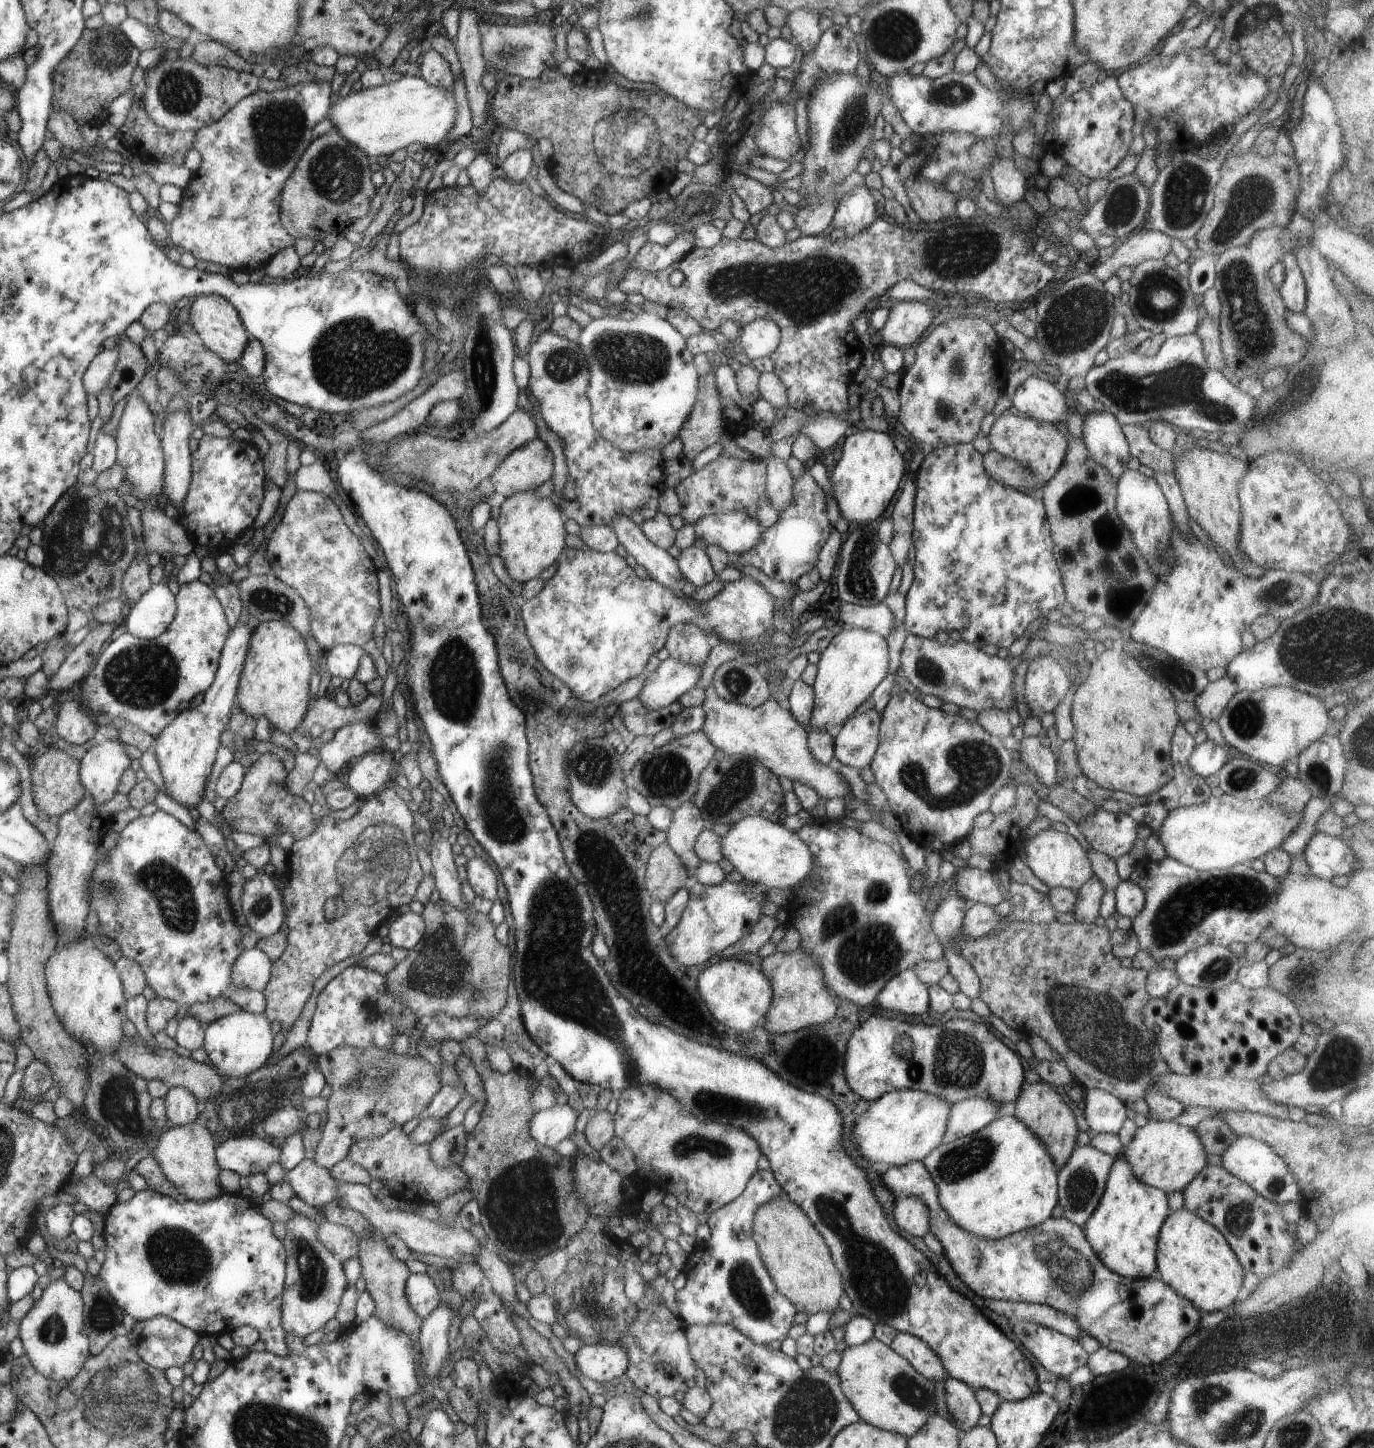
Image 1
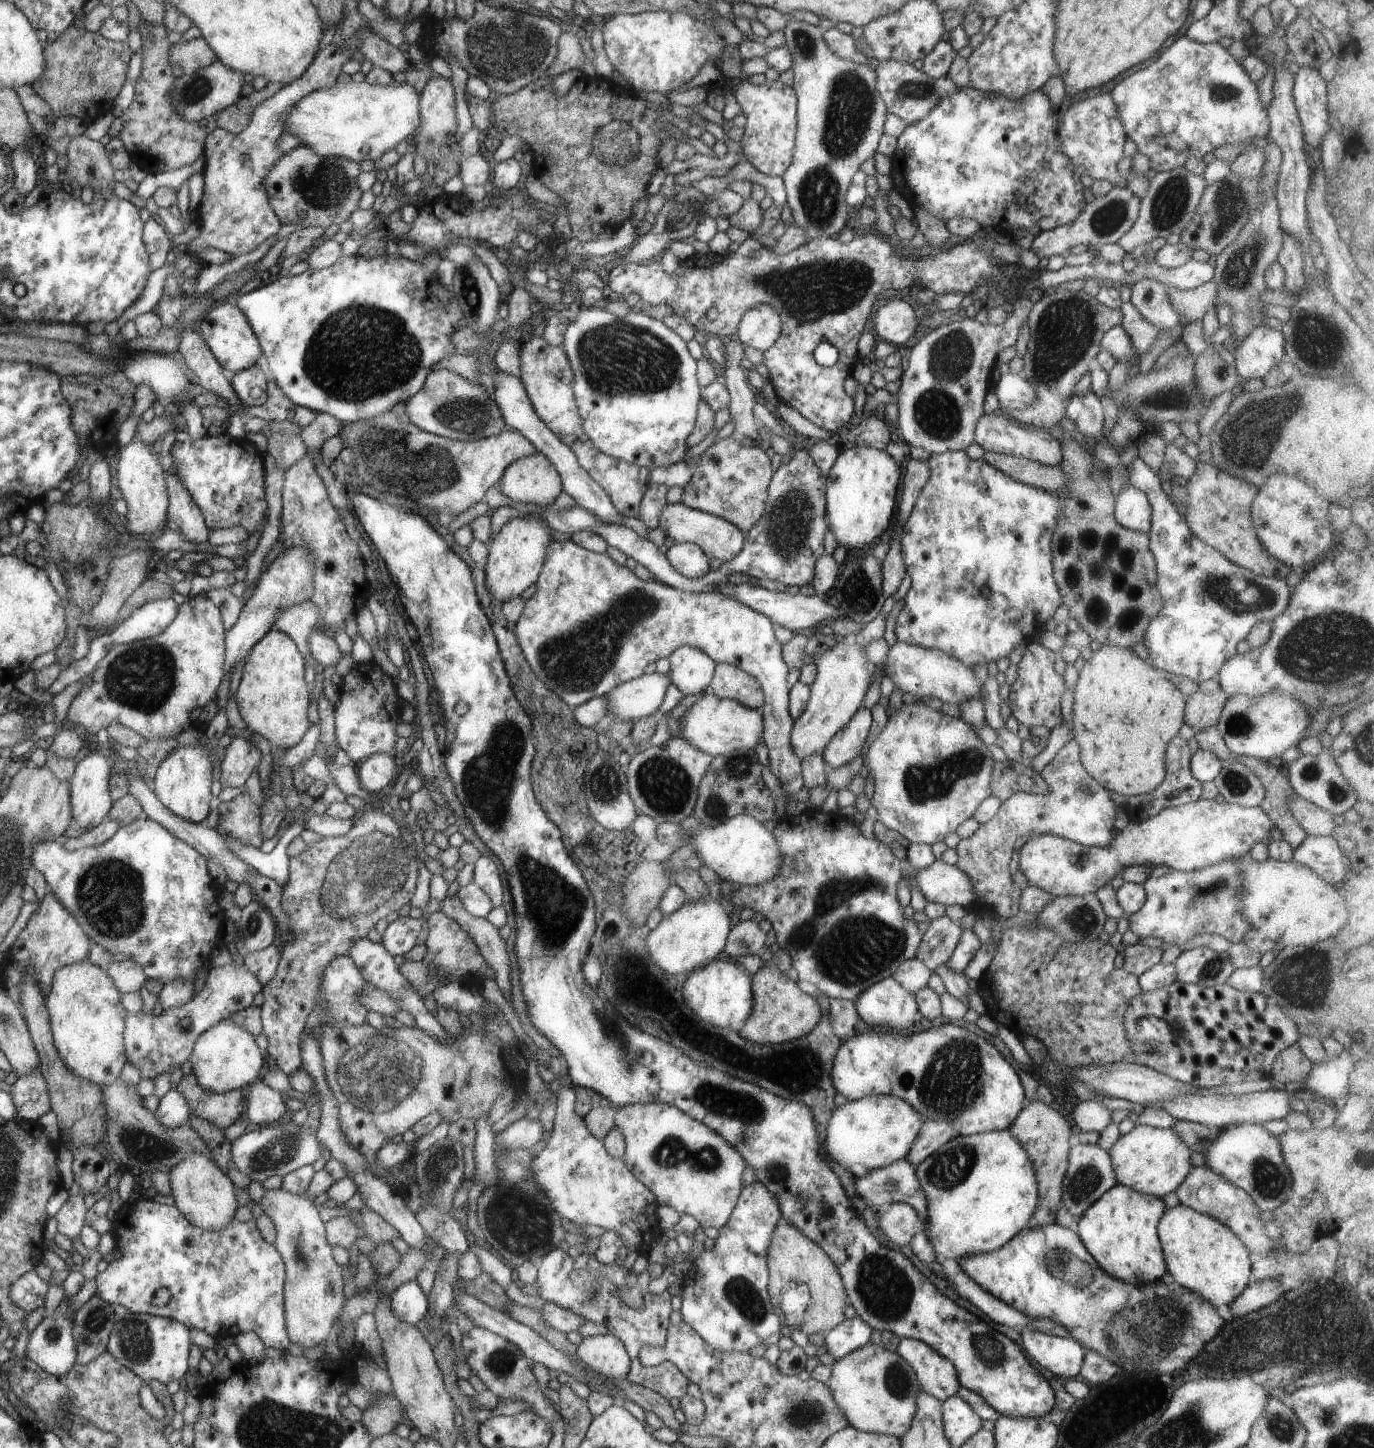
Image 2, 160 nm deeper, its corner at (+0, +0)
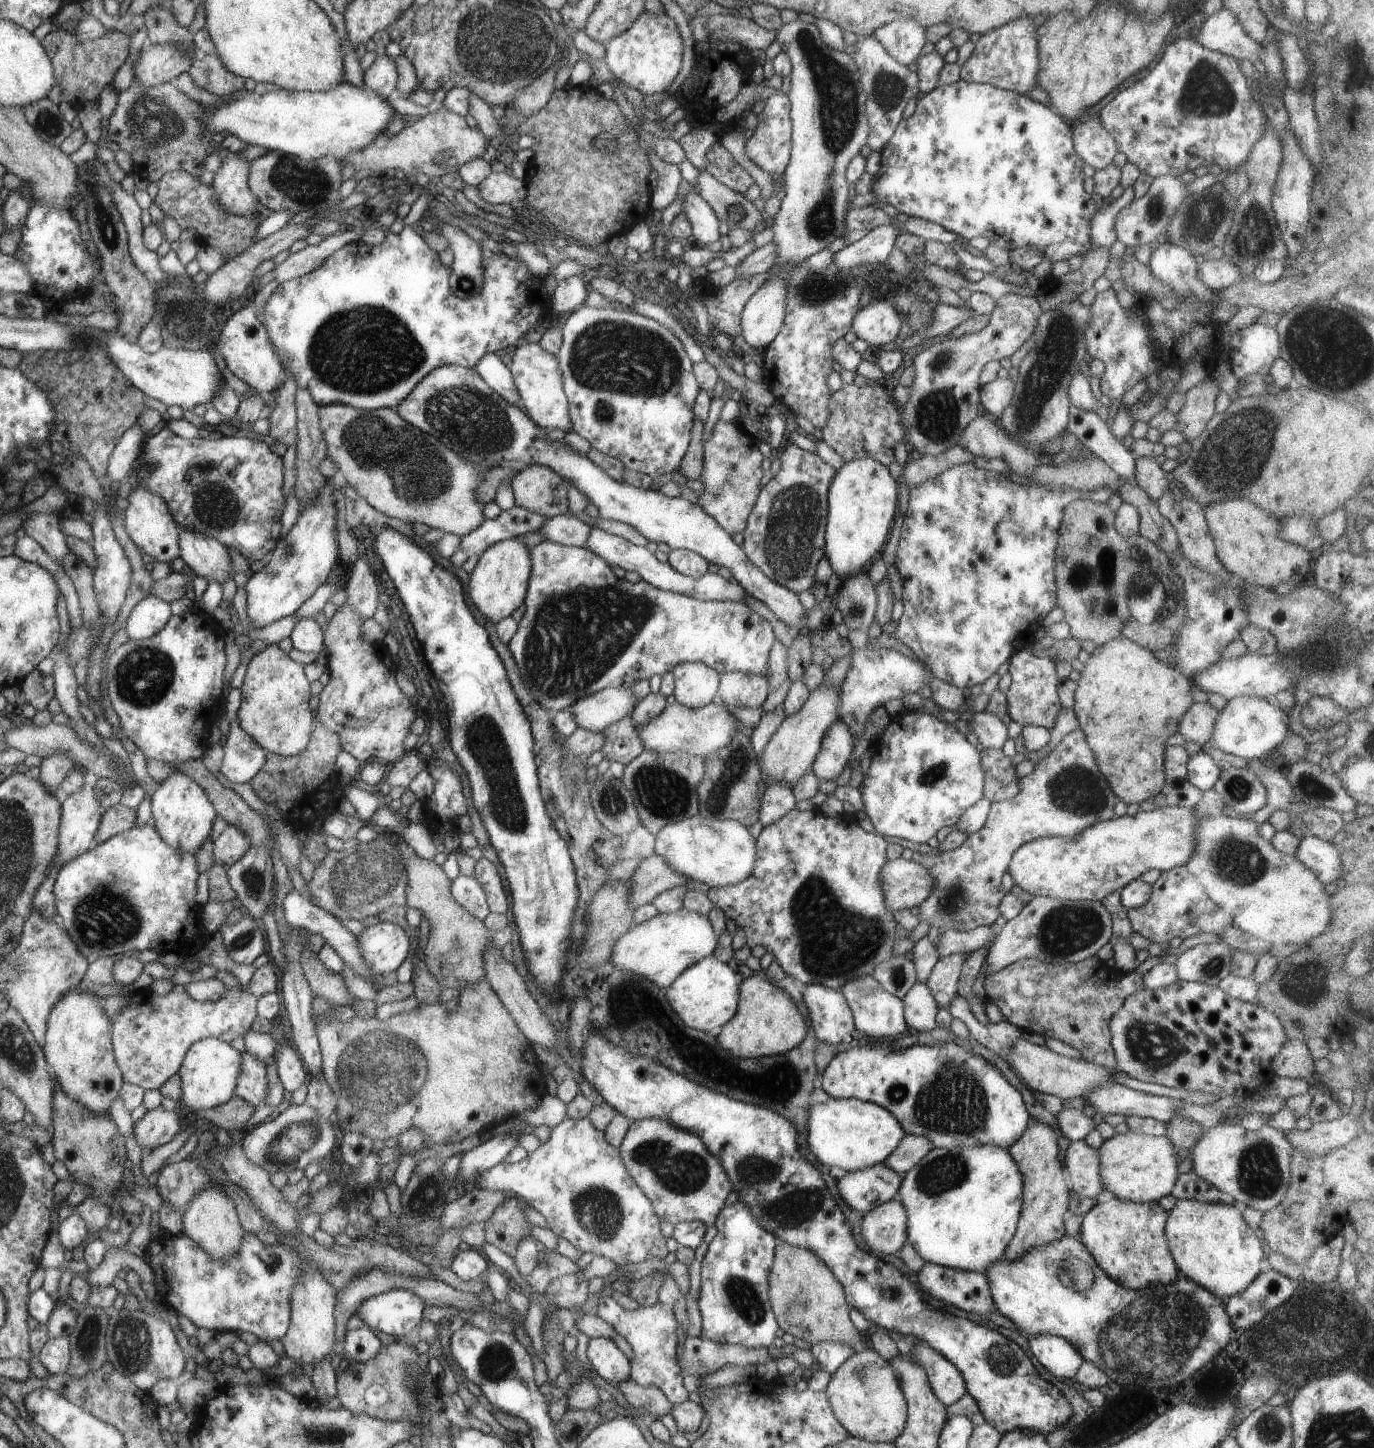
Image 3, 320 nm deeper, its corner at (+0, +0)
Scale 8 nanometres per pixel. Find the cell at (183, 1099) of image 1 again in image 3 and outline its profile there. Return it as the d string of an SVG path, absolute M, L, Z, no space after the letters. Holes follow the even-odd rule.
M161 1106L148 1111L133 1124L134 1138L140 1148L154 1150L169 1143L182 1128L180 1115L164 1110Z

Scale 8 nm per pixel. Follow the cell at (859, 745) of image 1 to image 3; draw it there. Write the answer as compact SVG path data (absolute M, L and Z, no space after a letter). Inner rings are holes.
M840 720L834 721L823 734L811 771L820 781L836 780L846 763L850 763L855 742L849 727Z

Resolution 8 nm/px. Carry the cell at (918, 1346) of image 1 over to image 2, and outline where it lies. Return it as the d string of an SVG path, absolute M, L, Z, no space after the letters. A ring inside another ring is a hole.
M900 1339L895 1351L915 1370L921 1390L930 1396L944 1402L960 1390L954 1365L925 1342Z

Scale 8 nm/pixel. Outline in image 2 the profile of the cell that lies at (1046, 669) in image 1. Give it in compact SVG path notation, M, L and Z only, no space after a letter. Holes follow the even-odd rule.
M1036 640L1026 644L1022 659L1017 664L1018 676L1010 687L1008 696L1011 715L1020 724L1028 728L1043 726L1051 731L1057 729L1063 723L1060 697L1065 692L1065 687L1063 675L1055 669L1055 662L1058 659L1059 655L1045 648Z

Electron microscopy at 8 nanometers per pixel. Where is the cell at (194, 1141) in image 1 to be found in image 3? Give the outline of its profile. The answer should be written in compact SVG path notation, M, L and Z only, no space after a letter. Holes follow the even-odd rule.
M214 1189L198 1191L193 1199L187 1203L187 1209L182 1214L184 1235L189 1236L202 1250L205 1250L212 1259L229 1259L236 1257L244 1239L244 1230L240 1216L236 1216L237 1206L234 1206L222 1192Z

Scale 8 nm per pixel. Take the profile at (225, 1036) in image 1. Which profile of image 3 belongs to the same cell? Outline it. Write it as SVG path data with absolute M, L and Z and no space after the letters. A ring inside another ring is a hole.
M208 1037L193 1043L177 1072L181 1080L180 1106L183 1105L190 1113L198 1113L225 1105L234 1095L241 1062L240 1052L220 1039Z

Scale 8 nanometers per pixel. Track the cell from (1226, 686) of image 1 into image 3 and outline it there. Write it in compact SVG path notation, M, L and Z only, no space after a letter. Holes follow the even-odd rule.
M1192 703L1177 726L1177 733L1187 742L1204 745L1211 739L1219 711L1207 703Z

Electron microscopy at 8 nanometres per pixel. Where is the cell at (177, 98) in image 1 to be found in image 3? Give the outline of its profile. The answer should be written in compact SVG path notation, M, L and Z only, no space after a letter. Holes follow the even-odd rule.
M202 54L188 70L194 83L216 96L226 97L244 88L245 78L226 68L219 54Z

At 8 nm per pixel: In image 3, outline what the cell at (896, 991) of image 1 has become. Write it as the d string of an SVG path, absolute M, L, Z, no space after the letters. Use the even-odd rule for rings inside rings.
M872 975L850 979L839 990L851 1008L854 1028L858 1029L861 1040L868 1036L870 1038L894 1038L906 1032L908 1025L905 1021L902 999L886 992Z

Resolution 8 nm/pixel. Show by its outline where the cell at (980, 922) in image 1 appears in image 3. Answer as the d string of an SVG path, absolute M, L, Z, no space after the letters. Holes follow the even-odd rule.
M954 953L940 957L925 982L940 1009L948 1009L959 992L958 981L966 955Z

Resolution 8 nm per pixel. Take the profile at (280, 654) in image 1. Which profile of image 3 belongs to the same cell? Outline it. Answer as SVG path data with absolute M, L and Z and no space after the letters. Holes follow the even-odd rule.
M270 643L268 648L251 657L248 669L240 686L241 703L237 716L240 720L240 728L253 738L268 753L276 753L283 757L293 757L300 754L309 746L314 733L314 716L308 700L310 700L310 682L304 674L304 665L290 660L288 654L284 654L278 644Z

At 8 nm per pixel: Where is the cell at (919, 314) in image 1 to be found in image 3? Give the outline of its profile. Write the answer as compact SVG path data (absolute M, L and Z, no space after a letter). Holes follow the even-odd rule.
M872 299L854 315L851 330L857 338L866 340L870 350L877 350L895 340L902 322L902 316L889 300Z

